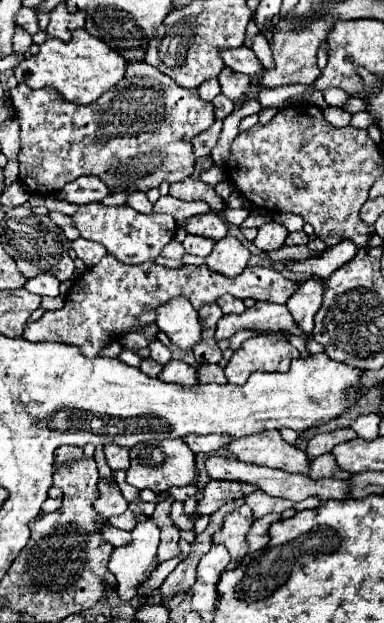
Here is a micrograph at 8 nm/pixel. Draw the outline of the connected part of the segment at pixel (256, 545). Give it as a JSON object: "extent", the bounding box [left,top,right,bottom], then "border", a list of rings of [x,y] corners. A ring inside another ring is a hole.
{"extent":[247,514,283,552],"border":[[[269,514],[269,516],[263,516],[259,520],[255,520],[255,524],[251,526],[249,530],[249,538],[247,538],[247,544],[249,544],[249,552],[255,552],[255,550],[261,550],[267,546],[269,542],[269,526],[273,522],[279,522],[283,520],[281,514]]]}

